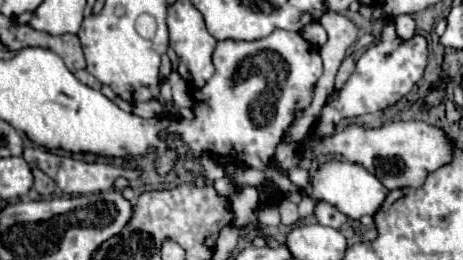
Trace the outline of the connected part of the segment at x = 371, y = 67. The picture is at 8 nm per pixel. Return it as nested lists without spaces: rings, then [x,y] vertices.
[[[386,24],[382,42],[368,48],[360,56],[346,86],[342,90],[336,90],[332,94],[332,98],[326,102],[322,116],[320,116],[318,132],[322,136],[330,136],[334,132],[334,128],[340,124],[340,120],[356,118],[356,116],[376,112],[376,110],[384,110],[384,108],[392,106],[394,102],[398,102],[402,96],[406,96],[412,90],[412,86],[422,78],[422,72],[428,64],[428,48],[426,46],[428,44],[426,44],[424,36],[412,36],[410,40],[402,40],[394,32],[394,26]]]

